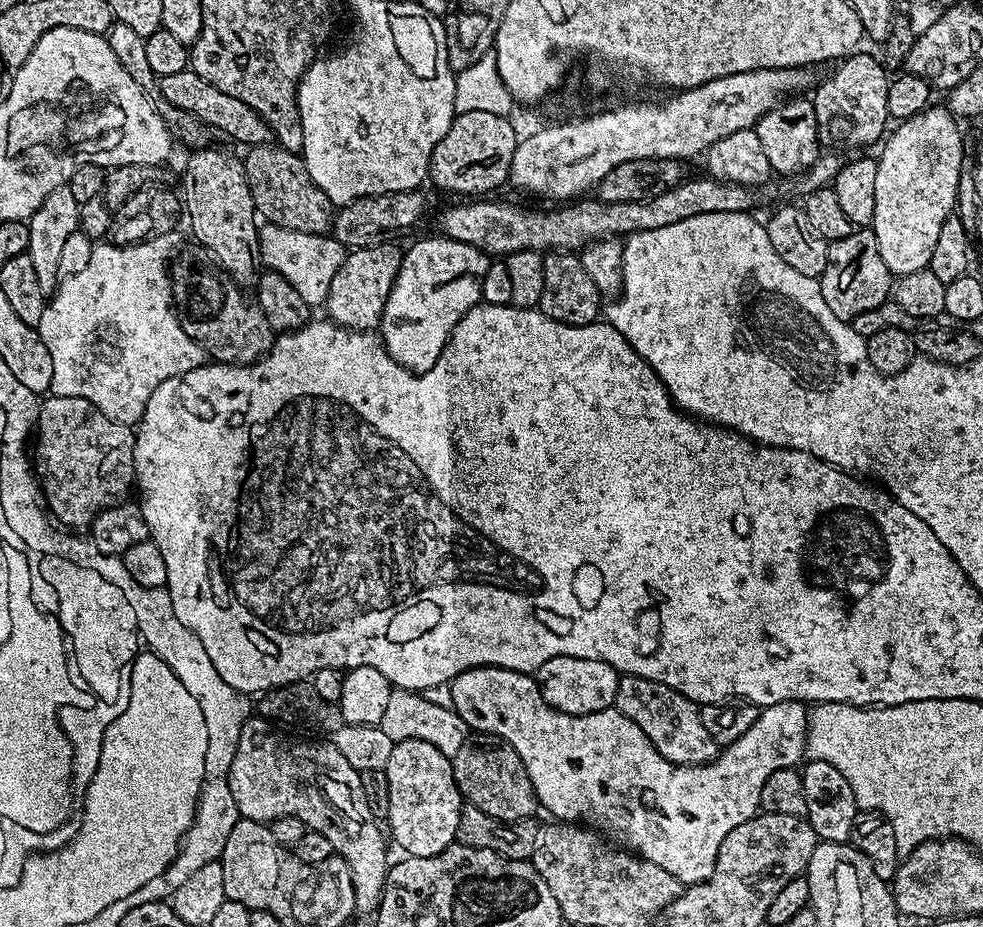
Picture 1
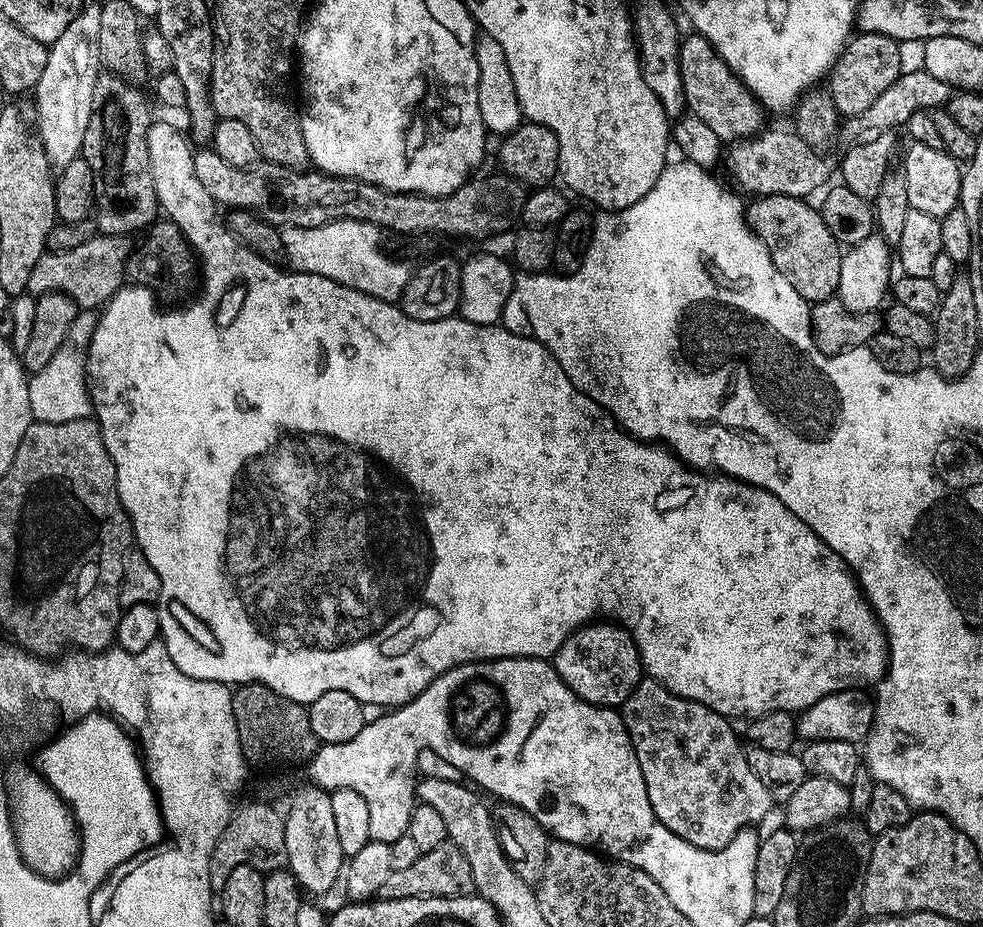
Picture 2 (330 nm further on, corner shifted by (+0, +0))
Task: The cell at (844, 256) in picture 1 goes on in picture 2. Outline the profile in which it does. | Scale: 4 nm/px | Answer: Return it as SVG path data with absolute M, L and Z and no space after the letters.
M765 195L756 202L749 203L746 208L748 227L766 246L774 266L778 266L780 273L804 300L821 304L824 300L833 299L838 293L842 248L834 234L830 234L819 211L813 205L811 208L807 199L798 197Z

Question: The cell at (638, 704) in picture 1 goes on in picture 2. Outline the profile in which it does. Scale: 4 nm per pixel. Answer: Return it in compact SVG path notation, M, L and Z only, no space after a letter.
M651 678L641 679L639 686L628 695L628 699L622 705L622 715L624 725L628 731L628 740L636 751L638 766L642 766L642 778L646 782L646 794L650 798L650 806L654 810L656 819L660 821L660 824L669 828L674 834L678 834L678 838L682 838L699 848L710 848L713 850L725 848L739 832L746 827L756 826L756 823L774 807L770 790L766 790L766 786L762 786L762 781L758 779L758 774L754 774L754 770L750 770L750 762L746 762L745 745L742 743L742 740L742 745L740 745L740 740L736 737L735 730L732 729L733 721L729 717L710 710L704 704L687 700L681 696L675 696L663 684Z

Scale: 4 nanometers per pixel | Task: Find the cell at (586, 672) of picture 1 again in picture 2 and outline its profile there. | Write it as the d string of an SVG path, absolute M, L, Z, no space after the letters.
M589 622L577 632L572 632L562 642L554 657L556 673L562 678L574 695L588 704L601 706L620 706L628 699L628 695L639 686L642 679L640 651L632 640L632 633L627 632L618 624L611 622Z

